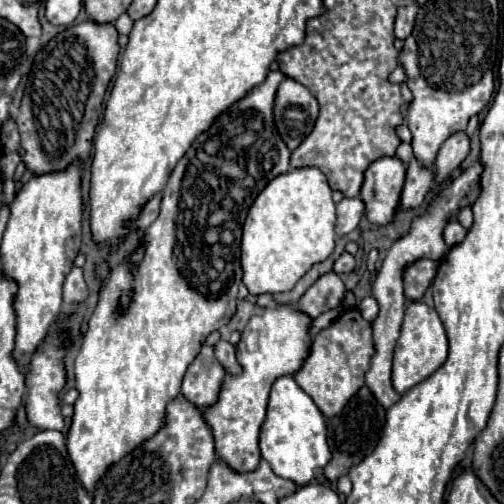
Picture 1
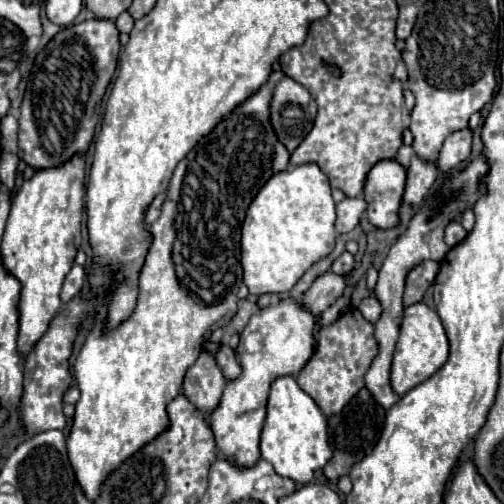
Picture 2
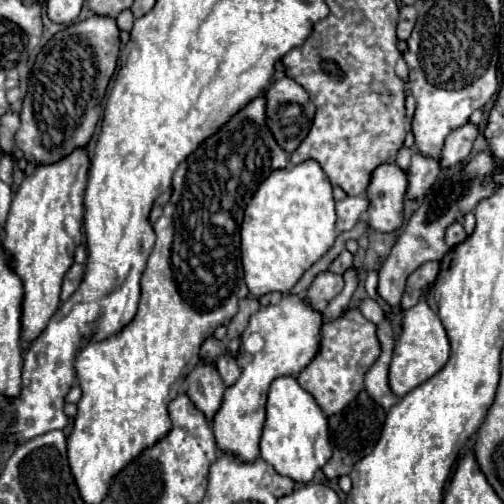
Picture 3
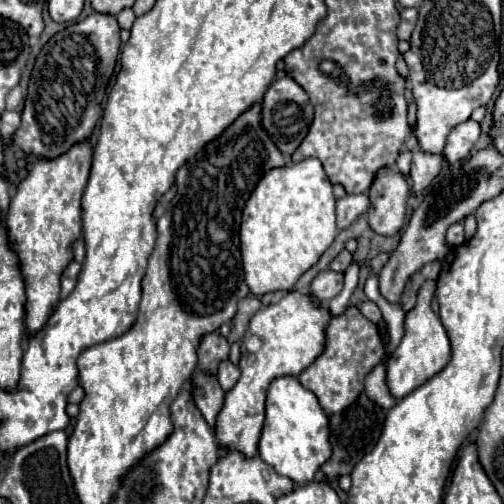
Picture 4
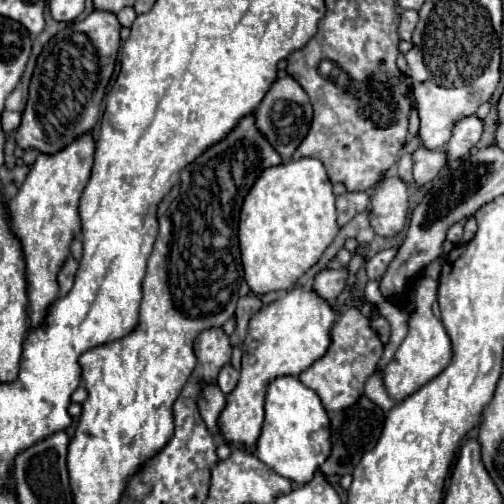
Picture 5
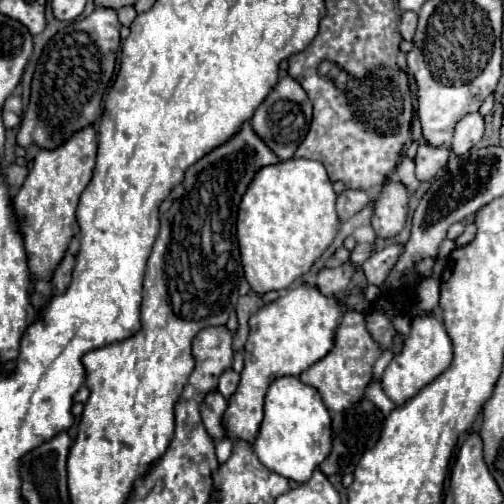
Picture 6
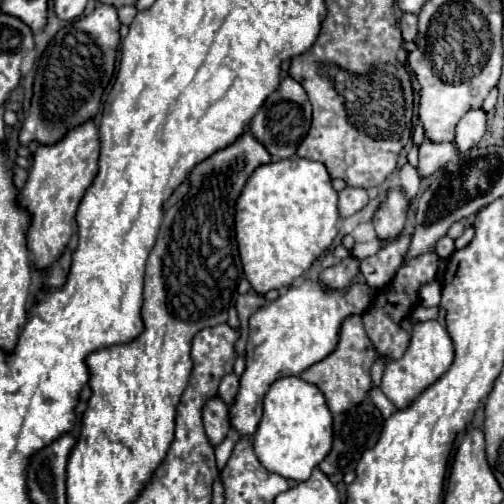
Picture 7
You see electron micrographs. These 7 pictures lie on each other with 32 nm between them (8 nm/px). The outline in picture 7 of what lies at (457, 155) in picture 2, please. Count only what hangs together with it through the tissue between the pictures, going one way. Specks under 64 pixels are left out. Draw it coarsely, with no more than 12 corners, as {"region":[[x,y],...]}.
{"region":[[472,110],[456,126],[454,146],[468,152],[486,130],[486,114]]}

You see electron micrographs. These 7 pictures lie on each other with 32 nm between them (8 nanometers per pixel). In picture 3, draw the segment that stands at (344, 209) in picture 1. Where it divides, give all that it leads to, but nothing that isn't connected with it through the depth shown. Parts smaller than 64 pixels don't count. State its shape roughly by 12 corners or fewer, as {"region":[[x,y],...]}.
{"region":[[364,196],[336,202],[336,230],[356,226],[368,208]]}

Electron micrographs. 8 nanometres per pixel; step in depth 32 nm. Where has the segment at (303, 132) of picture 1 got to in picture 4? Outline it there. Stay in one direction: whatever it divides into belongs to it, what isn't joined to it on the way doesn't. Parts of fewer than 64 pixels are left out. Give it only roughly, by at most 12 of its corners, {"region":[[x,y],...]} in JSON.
{"region":[[290,76],[262,100],[264,128],[290,154],[306,138],[314,106]]}

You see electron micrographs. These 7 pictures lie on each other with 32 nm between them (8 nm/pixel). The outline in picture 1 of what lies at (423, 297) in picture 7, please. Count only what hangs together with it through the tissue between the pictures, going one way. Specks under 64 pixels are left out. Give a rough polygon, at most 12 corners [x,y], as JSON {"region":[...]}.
{"region":[[410,302],[394,350],[404,394],[448,356],[438,312]]}

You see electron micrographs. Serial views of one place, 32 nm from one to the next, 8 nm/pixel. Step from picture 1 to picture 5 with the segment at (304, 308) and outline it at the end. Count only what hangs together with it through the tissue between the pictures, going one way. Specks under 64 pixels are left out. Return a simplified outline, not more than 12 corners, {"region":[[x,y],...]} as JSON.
{"region":[[322,270],[312,290],[332,302],[346,286],[348,272]]}

